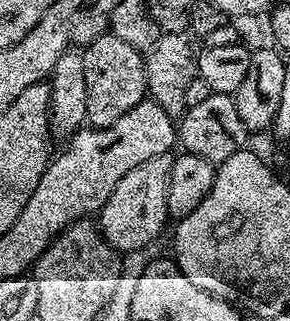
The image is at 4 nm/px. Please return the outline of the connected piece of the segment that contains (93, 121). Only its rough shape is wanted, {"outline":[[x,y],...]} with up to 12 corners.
{"outline":[[106,31],[84,46],[85,116],[102,129],[146,100],[145,58]]}

